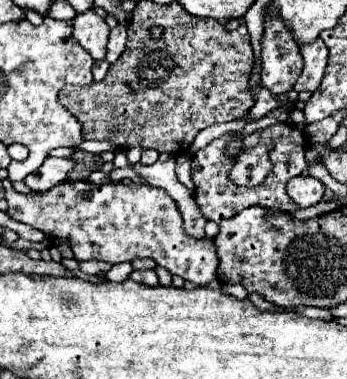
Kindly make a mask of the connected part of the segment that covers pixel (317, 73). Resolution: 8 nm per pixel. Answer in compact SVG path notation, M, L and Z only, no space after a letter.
M319 37L313 43L301 45L301 55L303 55L305 67L303 67L303 73L299 75L299 79L297 79L293 89L295 91L311 91L313 93L319 87L319 83L321 83L329 53L327 53L325 43Z

